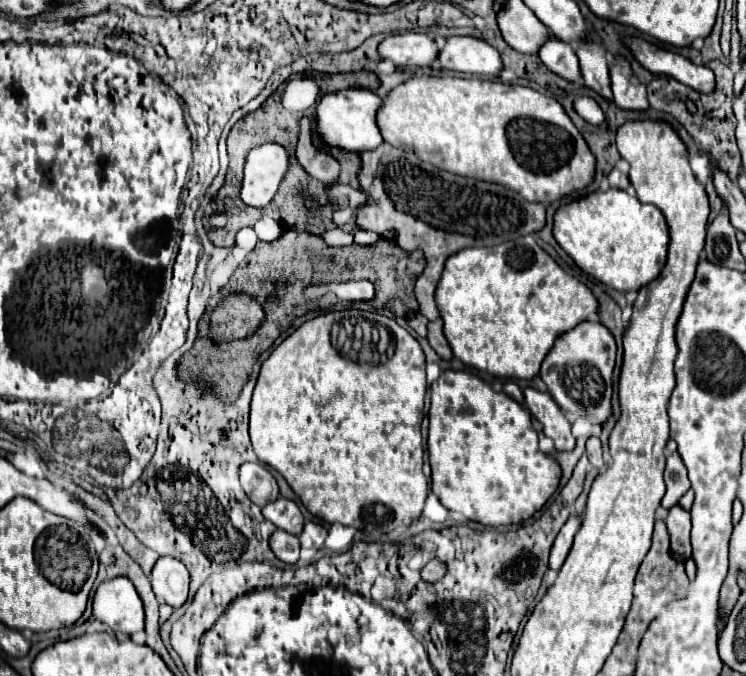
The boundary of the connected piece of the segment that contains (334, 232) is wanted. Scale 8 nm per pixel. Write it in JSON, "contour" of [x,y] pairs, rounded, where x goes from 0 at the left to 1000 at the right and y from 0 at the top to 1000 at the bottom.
{"contour":[[[448,337],[430,346],[434,358],[444,364],[462,365],[464,357],[461,357],[461,345],[456,337]]]}

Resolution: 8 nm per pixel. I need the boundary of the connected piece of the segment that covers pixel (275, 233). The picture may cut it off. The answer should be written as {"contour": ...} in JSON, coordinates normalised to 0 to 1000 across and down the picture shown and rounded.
{"contour":[[[353,320],[350,325],[345,325],[342,328],[342,343],[345,343],[345,349],[350,352],[350,355],[371,355],[374,352],[374,343],[377,343],[377,334],[374,334],[374,328],[369,328],[363,320]]]}

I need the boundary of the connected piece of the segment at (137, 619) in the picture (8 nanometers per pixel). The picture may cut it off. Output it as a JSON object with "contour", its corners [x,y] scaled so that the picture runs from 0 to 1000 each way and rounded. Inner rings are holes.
{"contour":[[[173,855],[138,861],[125,882],[125,914],[149,926],[151,935],[178,938],[192,932],[192,891]]]}

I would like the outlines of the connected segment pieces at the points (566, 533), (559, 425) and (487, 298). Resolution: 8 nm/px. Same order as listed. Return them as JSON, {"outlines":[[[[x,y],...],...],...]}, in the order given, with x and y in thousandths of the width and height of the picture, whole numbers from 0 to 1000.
{"outlines":[[[[771,760],[755,775],[755,781],[747,790],[744,805],[739,811],[739,822],[736,822],[736,840],[739,843],[747,846],[755,837],[755,831],[760,825],[760,817],[763,817],[763,811],[768,805],[768,793],[776,784],[776,775],[779,775],[779,763],[771,763]]],[[[704,574],[701,583],[709,609],[728,627],[728,642],[741,651],[744,666],[768,666],[771,648],[765,642],[765,627],[760,624],[744,592],[733,580],[723,580],[717,574]]],[[[701,349],[690,358],[658,367],[615,370],[597,388],[583,441],[607,524],[621,538],[677,562],[714,562],[747,497],[787,470],[798,470],[803,462],[803,447],[795,432],[782,417],[763,408],[714,349]]]]}

